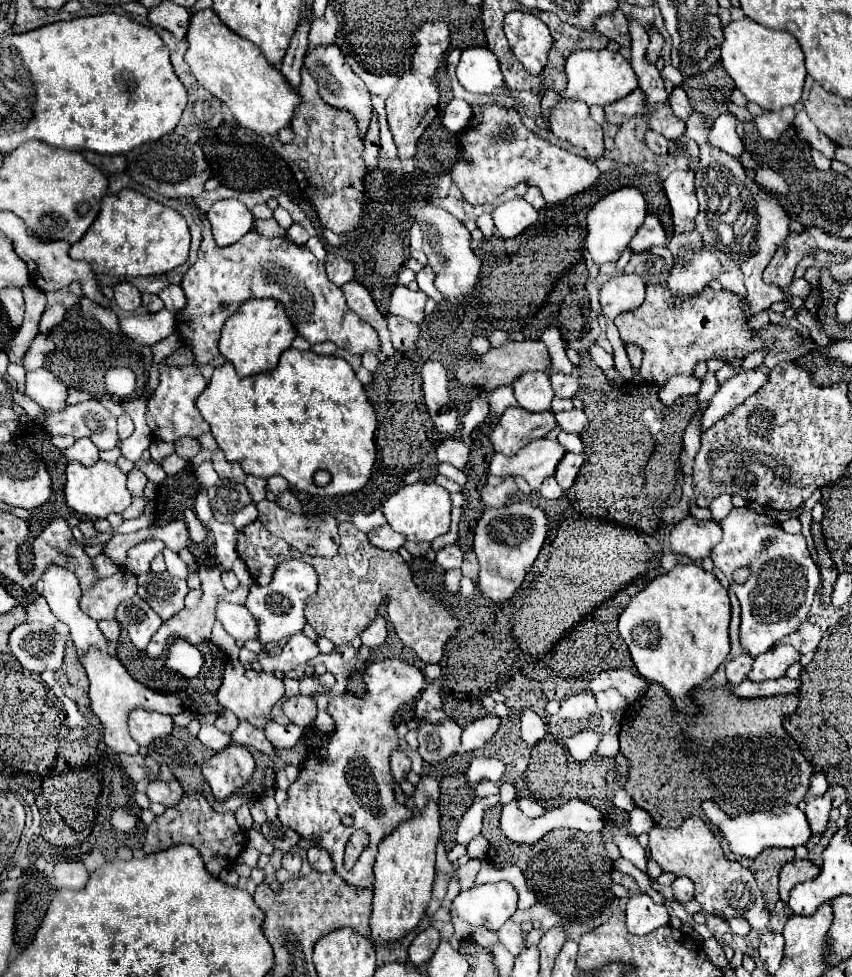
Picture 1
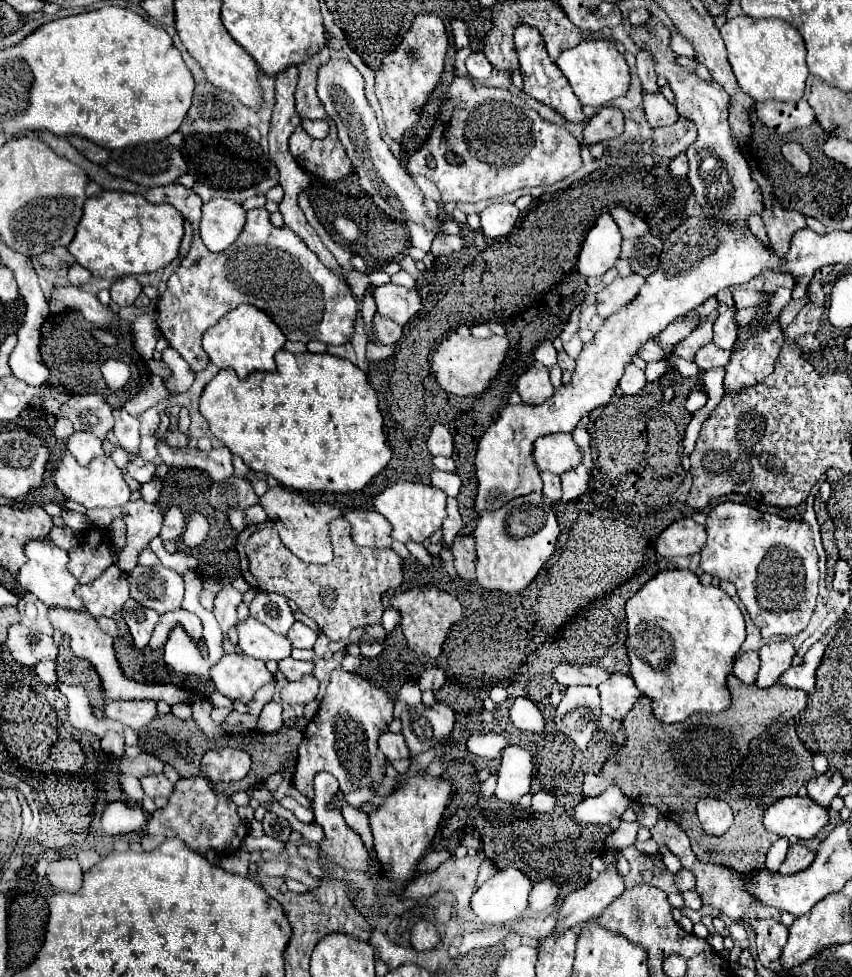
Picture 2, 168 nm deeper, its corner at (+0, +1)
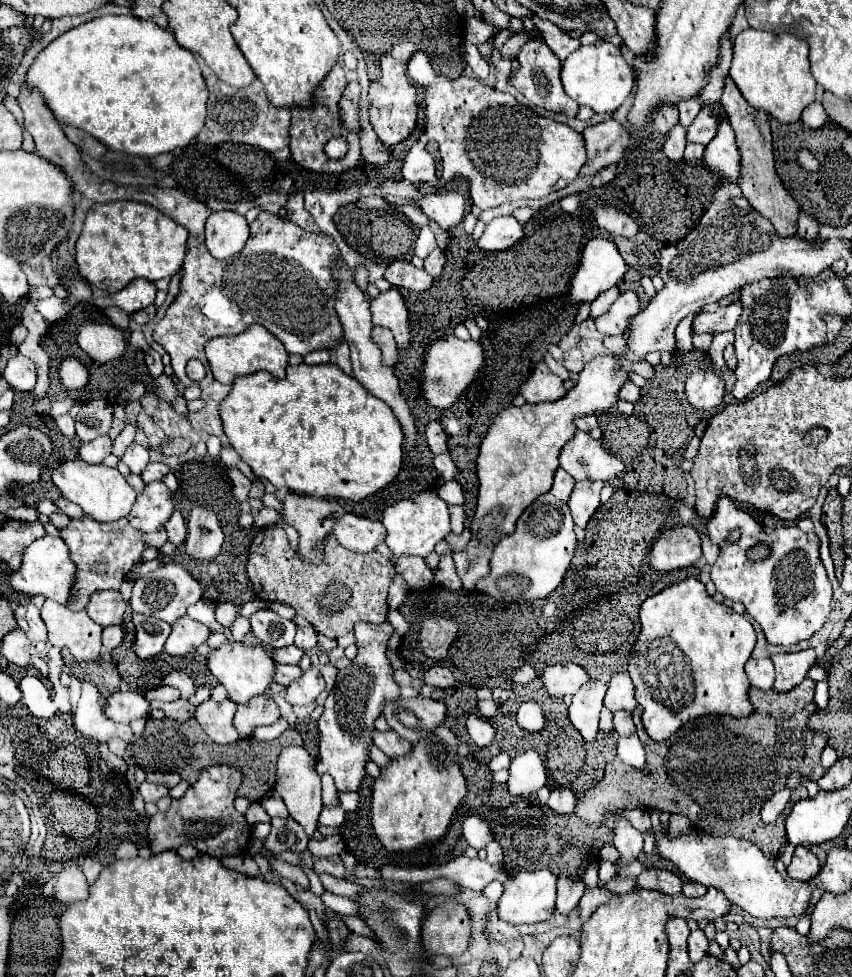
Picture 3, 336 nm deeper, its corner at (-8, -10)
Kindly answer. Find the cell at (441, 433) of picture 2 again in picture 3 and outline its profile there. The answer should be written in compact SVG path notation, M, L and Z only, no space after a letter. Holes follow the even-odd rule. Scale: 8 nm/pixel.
M430 421L426 425L426 443L428 443L428 447L430 447L430 451L434 455L448 451L446 433L444 433L444 429L442 429L442 425L438 421Z

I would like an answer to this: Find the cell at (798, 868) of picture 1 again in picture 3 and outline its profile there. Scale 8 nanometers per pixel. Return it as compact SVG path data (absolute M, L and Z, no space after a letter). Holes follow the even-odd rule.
M798 845L794 851L794 857L792 857L792 863L788 865L788 875L798 881L808 881L808 879L816 877L818 871L820 871L820 863L818 863L816 855L812 855L808 851L808 847Z

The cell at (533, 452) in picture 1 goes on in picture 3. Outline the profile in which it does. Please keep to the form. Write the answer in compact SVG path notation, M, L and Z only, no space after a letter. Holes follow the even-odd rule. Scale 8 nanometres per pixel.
M576 431L560 453L560 467L576 481L602 481L624 473L626 465L602 445L596 445L590 433Z

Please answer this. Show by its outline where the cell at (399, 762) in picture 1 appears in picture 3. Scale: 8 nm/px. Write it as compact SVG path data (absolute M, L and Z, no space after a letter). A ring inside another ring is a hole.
M374 731L372 741L388 757L398 757L398 755L404 755L412 749L412 745L406 739L402 739L400 735L396 735L394 731Z

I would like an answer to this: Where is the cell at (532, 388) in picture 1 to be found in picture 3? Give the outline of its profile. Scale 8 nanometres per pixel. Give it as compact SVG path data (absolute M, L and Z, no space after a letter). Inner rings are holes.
M538 363L536 369L522 383L520 393L526 403L542 403L542 401L558 401L566 395L564 381L556 377L546 363Z

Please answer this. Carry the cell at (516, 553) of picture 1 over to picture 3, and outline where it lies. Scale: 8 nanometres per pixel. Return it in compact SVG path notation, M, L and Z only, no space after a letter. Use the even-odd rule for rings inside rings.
M552 493L540 495L516 523L516 531L506 535L494 549L490 573L476 583L480 593L492 595L500 601L532 601L546 599L556 587L558 579L570 567L576 551L576 535L572 515L566 503L552 499Z

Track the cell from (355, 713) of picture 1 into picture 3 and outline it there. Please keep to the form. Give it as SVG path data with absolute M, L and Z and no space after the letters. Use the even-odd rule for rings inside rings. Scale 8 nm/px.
M360 621L354 627L358 655L350 661L350 667L338 673L336 685L326 697L324 713L318 719L320 729L320 761L316 763L316 771L330 773L338 791L358 791L366 769L364 763L368 761L368 743L372 743L374 733L374 719L382 715L382 707L390 699L400 697L400 687L394 681L394 669L386 657L388 641L394 629L388 621L384 623L368 623Z

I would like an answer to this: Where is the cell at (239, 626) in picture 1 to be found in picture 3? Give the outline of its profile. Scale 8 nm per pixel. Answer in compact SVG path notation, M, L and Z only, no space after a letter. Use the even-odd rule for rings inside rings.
M290 645L290 647L284 647L284 649L276 649L274 661L276 663L292 663L292 665L296 665L302 655L304 655L304 651L300 647Z

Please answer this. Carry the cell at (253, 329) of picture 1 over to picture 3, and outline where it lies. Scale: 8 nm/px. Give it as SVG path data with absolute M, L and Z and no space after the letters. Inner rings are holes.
M252 325L240 335L210 339L206 345L206 357L214 377L220 383L230 383L230 385L234 383L236 377L250 375L256 371L270 371L274 377L284 379L286 365L288 365L288 353L284 351L282 343L270 331L264 331L264 327L260 325Z

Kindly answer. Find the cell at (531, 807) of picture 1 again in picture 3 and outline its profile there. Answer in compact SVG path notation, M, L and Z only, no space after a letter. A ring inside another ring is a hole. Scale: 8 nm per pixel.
M550 787L550 799L548 799L548 807L554 809L556 813L574 813L574 805L576 805L576 795L574 791L566 789L566 787Z

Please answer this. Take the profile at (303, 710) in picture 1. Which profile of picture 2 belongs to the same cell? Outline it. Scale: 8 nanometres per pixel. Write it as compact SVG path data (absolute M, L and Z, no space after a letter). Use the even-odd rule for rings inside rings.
M304 676L298 682L288 682L282 688L282 700L286 704L308 704L316 700L318 694L318 680L314 676Z

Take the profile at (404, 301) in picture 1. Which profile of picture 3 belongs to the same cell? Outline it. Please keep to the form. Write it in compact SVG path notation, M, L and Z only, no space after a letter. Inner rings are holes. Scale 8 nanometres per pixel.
M398 289L382 291L376 299L370 301L372 323L386 327L394 333L398 347L408 347L410 343L410 311L406 307L404 297Z

